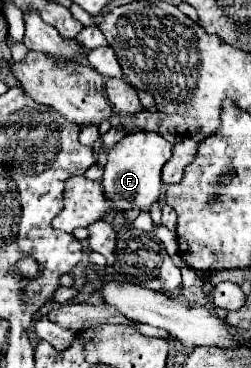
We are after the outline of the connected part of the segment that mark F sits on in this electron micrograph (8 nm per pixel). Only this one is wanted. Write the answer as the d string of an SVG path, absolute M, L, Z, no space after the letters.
M153 131L127 133L107 153L107 165L103 173L103 187L107 199L115 205L115 211L127 211L133 207L149 209L161 195L161 169L171 159L173 145Z

